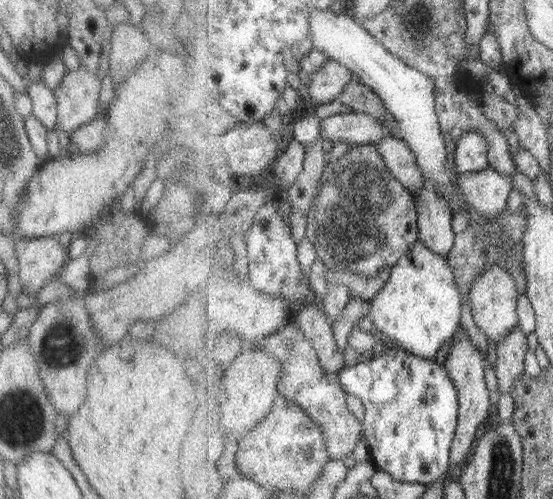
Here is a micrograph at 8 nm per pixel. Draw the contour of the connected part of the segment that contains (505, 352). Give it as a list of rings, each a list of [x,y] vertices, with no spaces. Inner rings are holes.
[[[519,327],[503,341],[496,343],[499,361],[494,369],[501,394],[510,394],[511,389],[515,387],[515,381],[525,376],[525,353],[528,349],[527,334]]]

